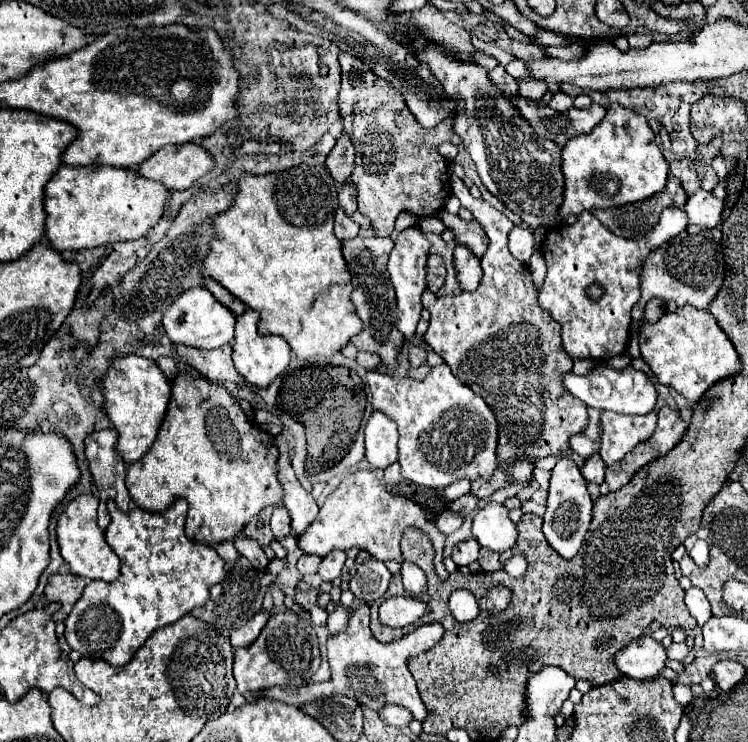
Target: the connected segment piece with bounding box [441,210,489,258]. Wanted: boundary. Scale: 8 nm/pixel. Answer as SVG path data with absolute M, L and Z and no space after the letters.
M445 210L441 212L441 220L445 222L447 228L453 230L455 240L461 242L461 244L465 244L477 258L481 258L481 256L485 254L489 240L487 240L487 234L483 232L483 228L481 228L475 220L465 222L465 220L461 220L459 216L449 214L449 212L445 212Z

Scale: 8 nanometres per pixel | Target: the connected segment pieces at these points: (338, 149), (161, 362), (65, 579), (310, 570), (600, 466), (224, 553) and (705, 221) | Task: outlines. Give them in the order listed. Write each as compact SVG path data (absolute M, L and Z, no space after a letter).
M343 132L343 136L337 138L337 144L329 152L325 166L331 172L331 176L337 180L337 184L343 184L343 180L351 180L353 164L355 164L355 146L349 134Z
M159 358L159 360L155 360L155 364L157 364L157 368L171 380L171 376L175 376L175 372L179 372L179 366L175 364L175 360L173 358Z
M53 574L45 588L45 598L53 604L59 604L59 610L53 612L53 620L61 622L69 616L75 602L81 598L85 580L75 574Z
M303 554L303 556L299 558L299 562L297 562L297 570L299 570L301 574L315 574L317 568L319 568L319 564L321 564L321 558L319 558L319 556Z
M595 454L591 460L585 462L585 466L581 468L581 474L587 482L595 482L601 484L605 478L605 464L599 460L599 454Z
M221 542L215 546L215 550L219 552L219 556L225 560L225 562L235 562L239 558L239 552L235 550L233 542Z
M699 190L687 200L685 212L689 216L689 224L697 224L703 228L717 228L723 212L723 200L715 198L711 192Z

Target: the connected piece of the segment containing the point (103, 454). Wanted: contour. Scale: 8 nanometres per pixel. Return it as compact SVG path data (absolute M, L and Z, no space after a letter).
M115 430L91 432L85 438L85 456L93 476L95 492L99 494L99 528L109 526L109 512L105 508L107 498L113 498L115 504L127 512L131 496L125 488L125 464L115 452Z

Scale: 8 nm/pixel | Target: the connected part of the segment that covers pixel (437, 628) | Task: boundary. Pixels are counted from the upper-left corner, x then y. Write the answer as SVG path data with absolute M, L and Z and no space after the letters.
M365 604L351 614L349 624L343 632L337 632L337 634L329 636L329 640L327 640L327 656L331 662L331 680L329 682L305 684L301 688L267 688L263 692L257 692L255 696L279 700L279 702L293 704L293 706L303 706L307 702L313 702L315 698L325 698L331 694L345 694L345 696L355 698L359 704L369 706L371 710L379 710L379 708L383 708L383 704L389 704L389 702L401 704L401 706L409 708L411 714L419 722L423 722L427 718L427 708L421 702L415 680L413 680L405 660L411 656L417 656L419 652L433 648L441 638L443 638L443 626L435 622L435 624L419 626L417 630L403 636L401 640L395 640L391 644L381 644L371 634L369 606Z

